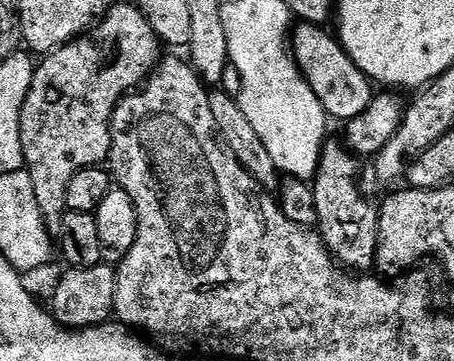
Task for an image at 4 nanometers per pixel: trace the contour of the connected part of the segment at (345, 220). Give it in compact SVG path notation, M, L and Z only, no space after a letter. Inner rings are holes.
M328 139L319 156L313 189L317 210L317 231L327 253L336 265L355 274L375 268L375 250L379 237L378 207L363 197L360 187L361 164L338 139ZM355 183L357 185L355 185ZM359 188L360 189L359 189Z

